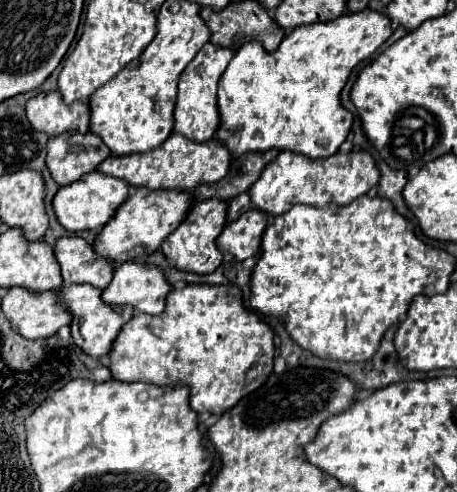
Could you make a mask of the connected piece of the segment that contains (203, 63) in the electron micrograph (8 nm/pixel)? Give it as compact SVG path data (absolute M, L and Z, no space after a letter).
M207 43L195 55L195 59L185 67L179 79L179 95L175 105L175 129L173 129L175 133L181 133L191 141L207 141L215 135L221 121L219 107L217 107L217 83L233 55L235 51L229 47Z

